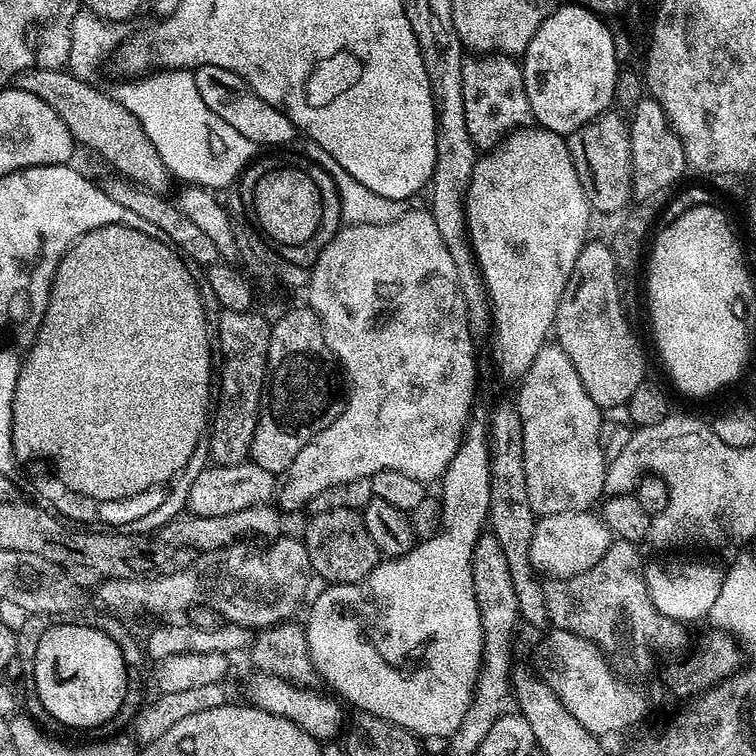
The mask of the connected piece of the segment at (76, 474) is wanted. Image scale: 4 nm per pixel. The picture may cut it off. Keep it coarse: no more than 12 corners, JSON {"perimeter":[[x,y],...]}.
{"perimeter":[[96,228],[14,386],[17,461],[95,500],[187,466],[210,325],[185,257]]}

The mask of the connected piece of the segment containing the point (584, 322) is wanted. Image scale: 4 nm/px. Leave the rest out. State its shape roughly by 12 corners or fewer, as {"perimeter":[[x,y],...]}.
{"perimeter":[[589,239],[554,336],[602,410],[645,383],[611,247]]}

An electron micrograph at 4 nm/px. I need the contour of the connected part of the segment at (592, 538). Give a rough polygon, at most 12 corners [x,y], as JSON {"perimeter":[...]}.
{"perimeter":[[595,511],[537,519],[530,562],[567,580],[614,537]]}

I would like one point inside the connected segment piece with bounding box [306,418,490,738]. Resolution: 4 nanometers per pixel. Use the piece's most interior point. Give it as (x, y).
(404, 644)

